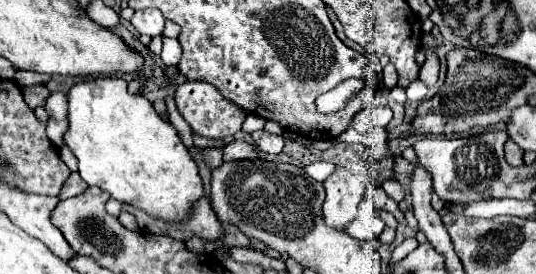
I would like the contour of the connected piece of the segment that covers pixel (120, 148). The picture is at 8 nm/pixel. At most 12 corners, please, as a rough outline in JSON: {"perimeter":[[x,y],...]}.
{"perimeter":[[121,78],[69,94],[79,174],[163,222],[205,196],[171,122]]}

